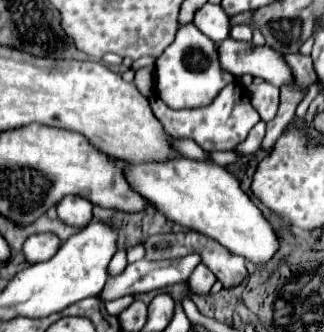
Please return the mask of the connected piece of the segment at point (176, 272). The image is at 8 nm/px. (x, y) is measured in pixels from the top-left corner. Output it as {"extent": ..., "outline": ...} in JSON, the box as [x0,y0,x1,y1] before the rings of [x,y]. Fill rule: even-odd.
{"extent":[100,255,200,301],"outline":[[[186,255],[186,257],[180,257],[180,259],[172,259],[172,261],[136,261],[136,263],[130,263],[120,275],[116,277],[108,277],[104,289],[100,295],[100,301],[112,301],[112,299],[118,299],[122,295],[138,295],[138,293],[146,293],[146,291],[160,291],[160,289],[166,289],[170,285],[176,285],[176,283],[184,283],[192,269],[200,263],[200,257],[198,255]]]}

